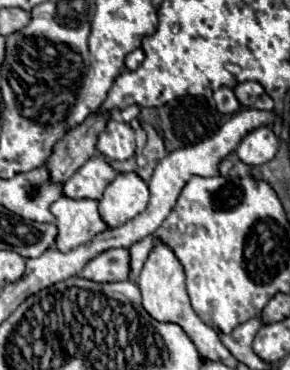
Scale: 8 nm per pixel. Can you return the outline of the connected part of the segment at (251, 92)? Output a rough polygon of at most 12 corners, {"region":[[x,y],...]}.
{"region":[[244,81],[234,87],[242,107],[252,107],[264,93],[256,81]]}

